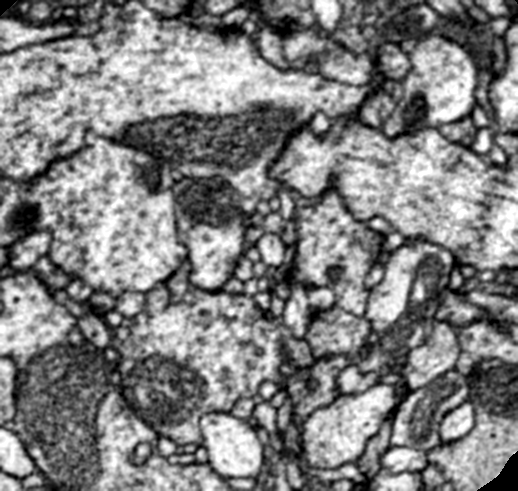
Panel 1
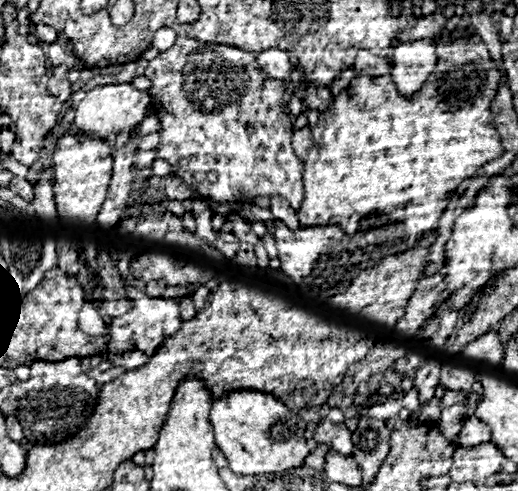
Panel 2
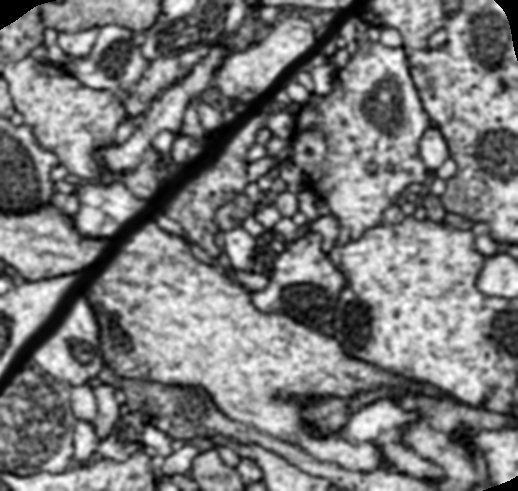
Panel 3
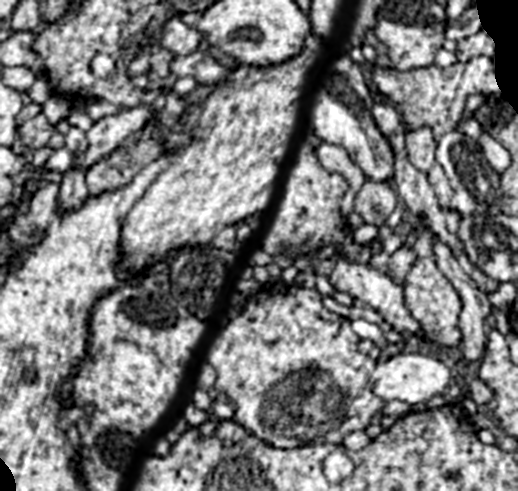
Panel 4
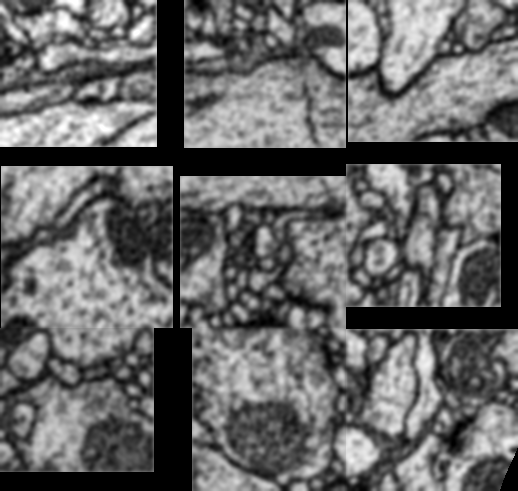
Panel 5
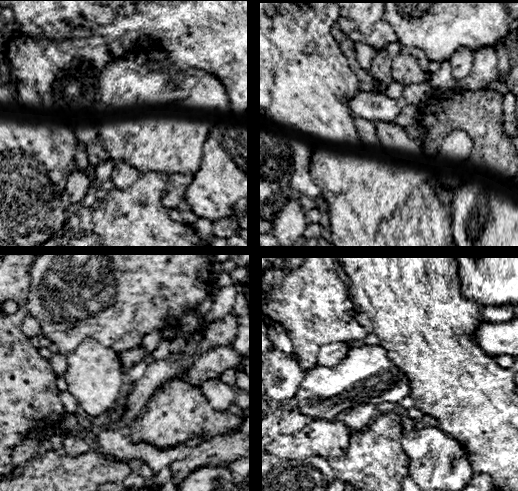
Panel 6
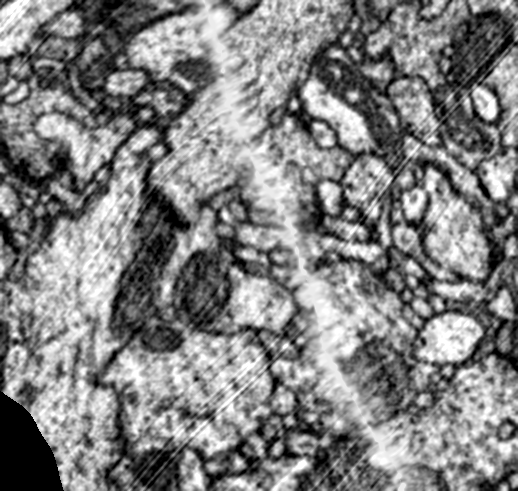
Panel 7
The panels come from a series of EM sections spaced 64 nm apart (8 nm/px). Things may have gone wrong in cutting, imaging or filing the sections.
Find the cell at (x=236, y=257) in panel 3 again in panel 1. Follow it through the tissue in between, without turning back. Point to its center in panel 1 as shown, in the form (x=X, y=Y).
(x=271, y=247)

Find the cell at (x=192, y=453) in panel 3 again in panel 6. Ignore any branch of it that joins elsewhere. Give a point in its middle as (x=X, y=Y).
(x=370, y=107)

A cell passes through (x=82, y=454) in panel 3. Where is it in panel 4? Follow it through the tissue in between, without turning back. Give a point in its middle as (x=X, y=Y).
(x=184, y=40)

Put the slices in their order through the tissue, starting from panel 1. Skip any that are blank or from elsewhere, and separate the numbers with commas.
1, 7, 6, 4, 5, 2, 3

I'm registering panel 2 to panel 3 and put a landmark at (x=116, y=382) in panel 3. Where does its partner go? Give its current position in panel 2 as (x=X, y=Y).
(x=325, y=413)

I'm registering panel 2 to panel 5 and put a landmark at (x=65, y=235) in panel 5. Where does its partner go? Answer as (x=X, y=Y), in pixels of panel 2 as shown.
(x=447, y=195)

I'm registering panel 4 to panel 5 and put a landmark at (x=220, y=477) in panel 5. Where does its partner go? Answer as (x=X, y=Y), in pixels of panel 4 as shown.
(x=280, y=465)

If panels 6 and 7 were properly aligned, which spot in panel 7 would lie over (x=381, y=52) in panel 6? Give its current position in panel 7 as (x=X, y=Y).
(x=9, y=227)

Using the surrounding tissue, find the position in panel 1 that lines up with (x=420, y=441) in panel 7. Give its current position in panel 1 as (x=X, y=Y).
(x=122, y=461)

